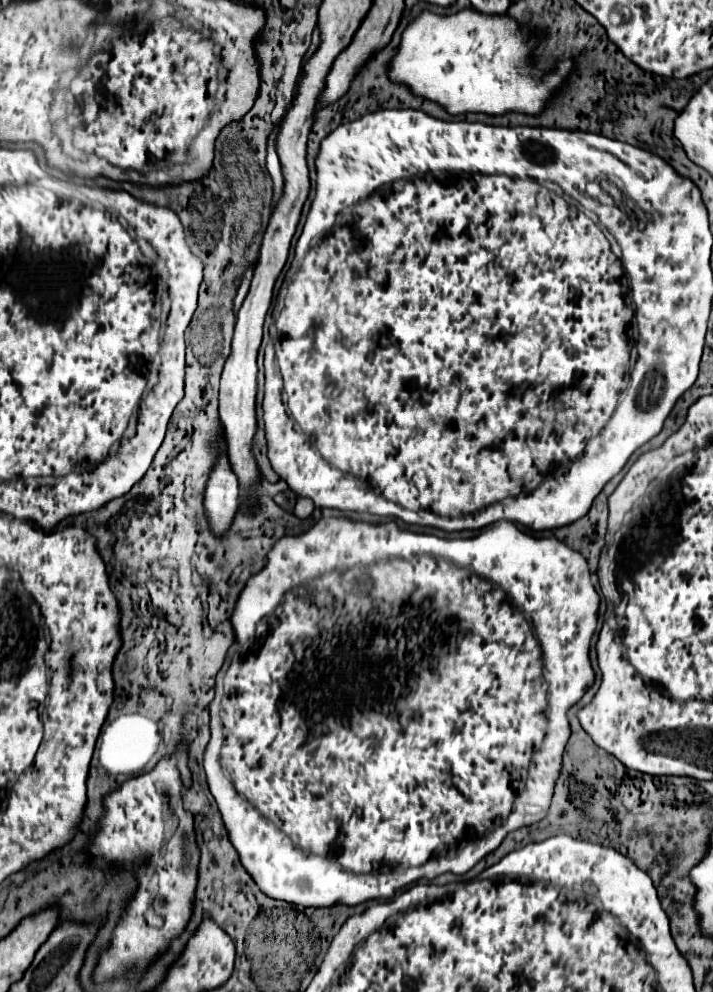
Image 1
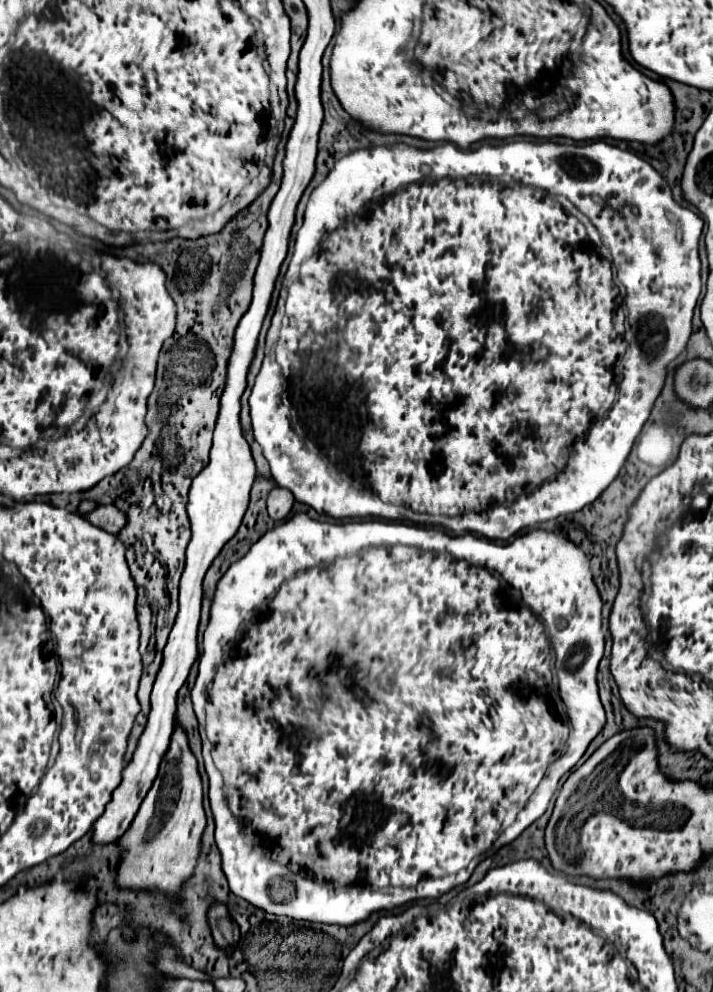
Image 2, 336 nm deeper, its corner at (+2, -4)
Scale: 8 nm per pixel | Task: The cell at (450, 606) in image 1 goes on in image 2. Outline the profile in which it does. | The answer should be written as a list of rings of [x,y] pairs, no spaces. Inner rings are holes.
[[[297,513],[293,515],[289,521],[285,521],[283,525],[267,531],[249,551],[245,557],[241,557],[237,563],[233,563],[227,573],[221,577],[221,581],[217,583],[217,591],[215,591],[215,599],[213,599],[213,605],[211,605],[211,619],[209,619],[209,625],[207,625],[207,631],[205,631],[205,639],[203,639],[203,655],[199,657],[199,675],[197,675],[197,681],[191,689],[191,700],[193,709],[197,719],[199,719],[199,733],[202,740],[202,756],[204,761],[205,771],[207,771],[207,777],[209,779],[209,802],[215,817],[215,843],[221,857],[223,857],[223,873],[229,881],[229,887],[231,891],[249,901],[251,905],[267,911],[267,913],[273,913],[273,915],[285,915],[285,917],[291,917],[291,919],[297,919],[297,921],[311,921],[311,923],[335,923],[335,925],[355,925],[359,921],[365,921],[371,913],[375,911],[381,911],[381,909],[393,909],[397,905],[403,905],[407,901],[415,901],[415,899],[425,899],[425,897],[441,897],[443,893],[447,893],[451,887],[455,887],[459,883],[459,877],[457,873],[465,867],[469,867],[469,863],[475,859],[475,857],[487,857],[487,855],[493,855],[497,849],[501,849],[503,845],[511,843],[515,837],[519,837],[535,819],[539,819],[549,803],[551,803],[551,797],[555,795],[557,787],[559,787],[559,781],[565,773],[569,773],[577,761],[583,757],[583,753],[587,751],[587,745],[597,737],[597,733],[603,729],[605,725],[605,711],[603,711],[603,705],[599,701],[599,693],[597,693],[597,665],[603,657],[603,647],[605,647],[605,639],[603,639],[603,631],[601,631],[601,607],[603,607],[603,601],[597,593],[597,587],[593,585],[593,577],[591,577],[591,569],[589,569],[589,561],[585,557],[585,553],[581,553],[581,549],[577,549],[577,545],[573,545],[569,539],[565,537],[559,537],[555,533],[549,533],[549,531],[541,531],[541,529],[535,529],[535,531],[529,531],[525,535],[519,535],[515,537],[513,541],[509,543],[495,543],[490,539],[479,539],[479,537],[473,537],[472,533],[466,533],[462,536],[451,537],[448,533],[438,527],[418,526],[418,525],[405,525],[397,521],[387,521],[380,519],[366,519],[365,521],[349,521],[349,522],[322,522],[318,520],[309,519],[305,513]],[[545,631],[547,631],[547,637],[555,649],[555,655],[557,655],[557,663],[555,663],[555,669],[557,669],[556,681],[558,684],[559,695],[567,705],[567,717],[569,717],[569,723],[571,723],[571,733],[569,733],[569,725],[567,725],[567,719],[563,715],[557,717],[557,709],[549,709],[549,703],[547,703],[547,685],[551,683],[551,669],[549,669],[549,663],[551,663],[551,653],[549,653],[549,641],[545,637]]]

